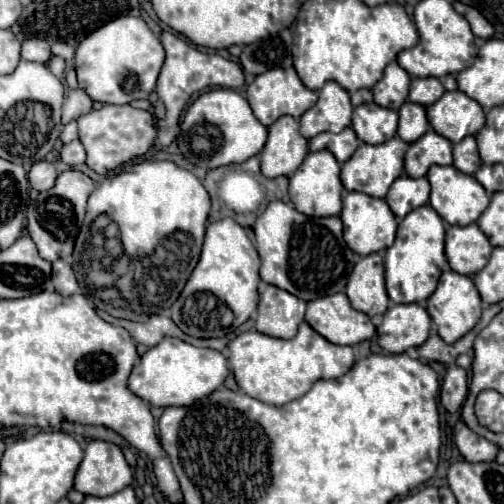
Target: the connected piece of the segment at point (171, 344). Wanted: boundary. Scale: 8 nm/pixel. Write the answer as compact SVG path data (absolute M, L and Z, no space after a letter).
M165 338L161 344L149 348L133 366L129 376L129 390L151 406L189 406L217 390L227 374L227 360L221 352L211 348L197 348L179 338Z

